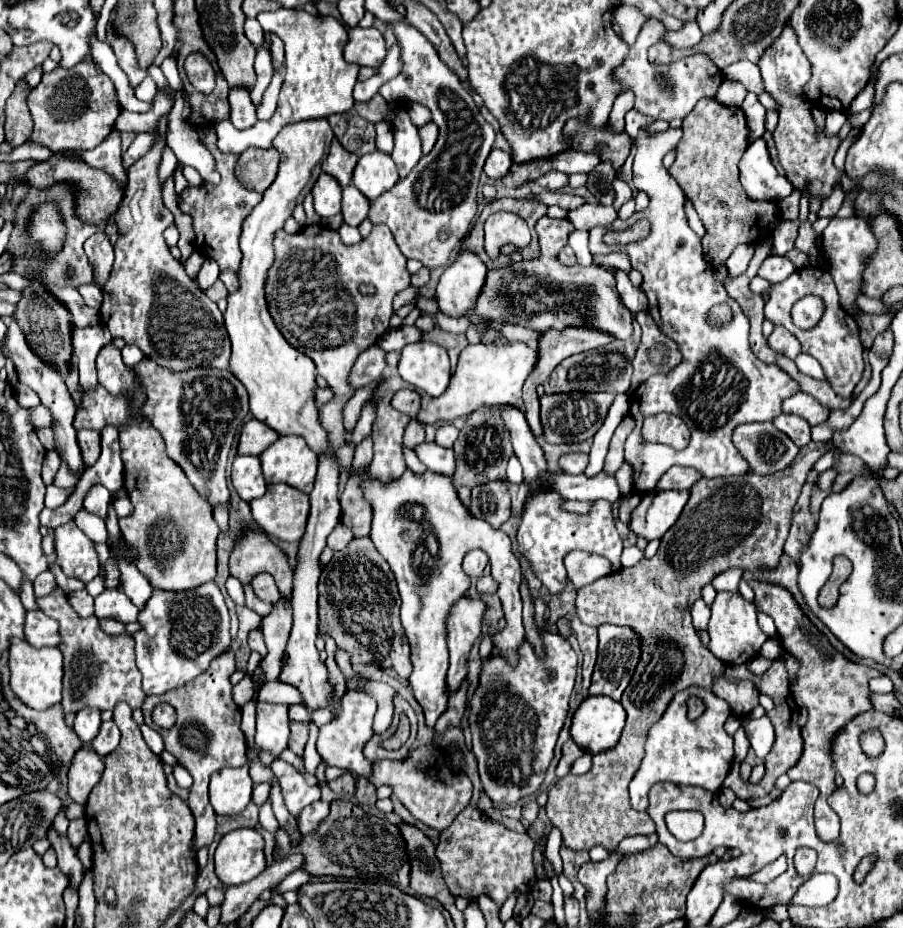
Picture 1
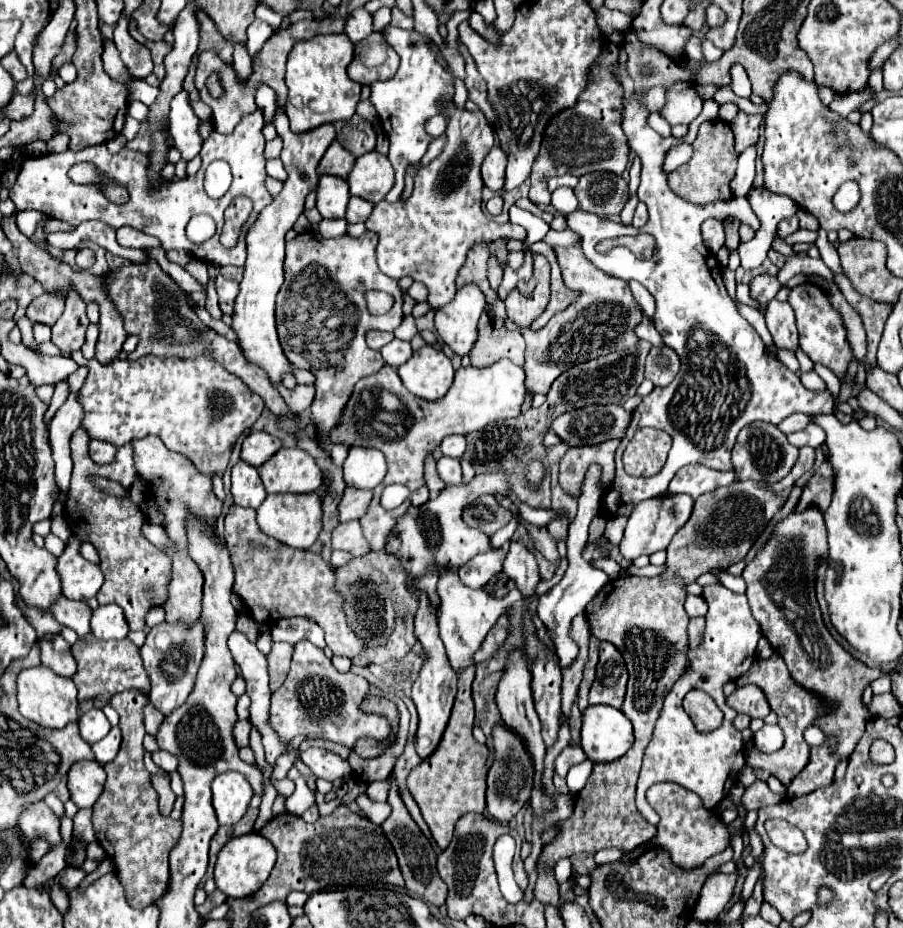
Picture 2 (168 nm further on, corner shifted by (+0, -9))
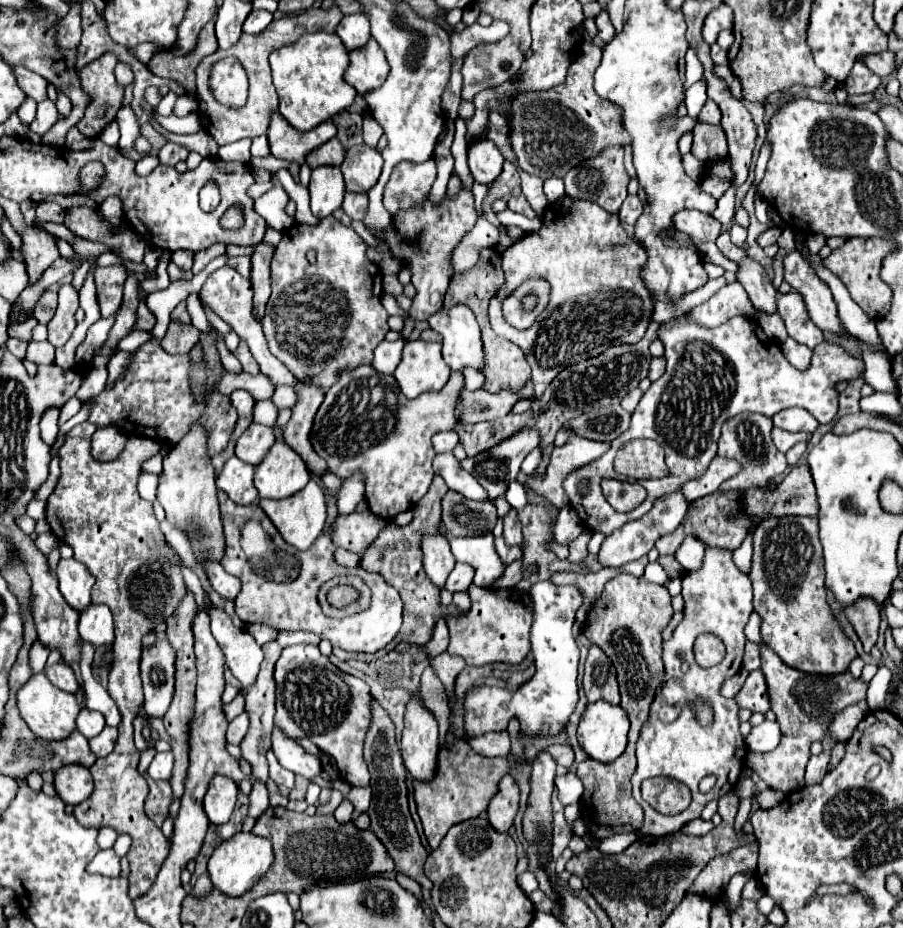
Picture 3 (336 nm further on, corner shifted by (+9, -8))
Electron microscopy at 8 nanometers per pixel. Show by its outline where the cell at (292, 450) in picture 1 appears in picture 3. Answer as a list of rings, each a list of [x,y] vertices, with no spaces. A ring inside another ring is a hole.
[[[276,441],[266,458],[256,466],[254,486],[260,498],[288,498],[310,482],[304,460],[288,446]]]

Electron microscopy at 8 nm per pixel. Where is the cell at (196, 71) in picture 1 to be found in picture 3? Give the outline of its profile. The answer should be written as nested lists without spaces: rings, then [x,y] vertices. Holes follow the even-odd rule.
[[[332,6],[332,8],[310,8],[306,12],[300,12],[300,14],[284,14],[284,16],[278,16],[270,22],[270,26],[260,32],[260,34],[254,34],[254,36],[248,36],[248,34],[242,34],[238,44],[234,44],[232,48],[228,50],[216,50],[214,54],[206,56],[198,68],[196,68],[196,86],[198,86],[198,92],[196,92],[196,100],[198,100],[198,116],[200,116],[200,122],[204,126],[204,130],[216,140],[216,142],[224,142],[224,144],[230,144],[230,142],[236,142],[240,138],[256,138],[260,134],[266,134],[268,126],[270,126],[270,118],[272,114],[278,110],[278,94],[274,90],[274,84],[272,84],[272,76],[270,76],[270,64],[268,64],[268,56],[276,50],[276,48],[282,48],[286,44],[292,44],[296,42],[302,34],[306,32],[334,32],[338,22],[342,20],[342,12],[338,6]],[[226,56],[234,56],[242,68],[246,70],[248,74],[248,82],[250,82],[250,90],[248,90],[248,102],[246,106],[242,106],[242,110],[226,110],[226,106],[218,106],[218,102],[214,102],[214,98],[210,98],[210,92],[208,92],[208,72],[210,72],[210,66],[220,60],[220,58],[226,58]]]

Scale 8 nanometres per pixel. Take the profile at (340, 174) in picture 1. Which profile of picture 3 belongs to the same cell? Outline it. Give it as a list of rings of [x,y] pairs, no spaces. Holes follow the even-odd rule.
[[[332,138],[330,142],[318,146],[318,150],[312,150],[306,156],[306,162],[308,162],[310,168],[318,168],[318,166],[340,166],[344,154],[346,154],[344,146],[336,138]]]

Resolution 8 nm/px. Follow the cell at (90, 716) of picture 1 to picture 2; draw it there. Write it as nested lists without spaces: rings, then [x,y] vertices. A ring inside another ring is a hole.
[[[91,709],[79,719],[81,737],[91,745],[97,743],[99,739],[103,739],[109,733],[109,729],[111,729],[111,725],[101,709]]]

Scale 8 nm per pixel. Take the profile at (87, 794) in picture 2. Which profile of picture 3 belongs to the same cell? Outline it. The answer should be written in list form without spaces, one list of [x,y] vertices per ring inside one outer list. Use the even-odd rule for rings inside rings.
[[[68,764],[56,772],[54,788],[66,804],[76,806],[92,794],[94,782],[88,768],[78,766],[78,764]]]

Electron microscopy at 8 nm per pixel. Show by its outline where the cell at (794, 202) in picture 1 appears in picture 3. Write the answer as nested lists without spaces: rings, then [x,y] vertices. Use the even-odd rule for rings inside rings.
[[[770,226],[768,230],[764,230],[760,236],[758,236],[758,244],[762,246],[762,248],[766,248],[766,246],[770,246],[770,244],[776,244],[776,240],[780,238],[780,228],[778,226]]]

